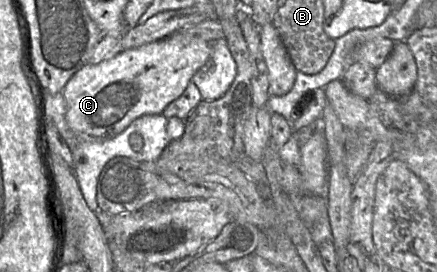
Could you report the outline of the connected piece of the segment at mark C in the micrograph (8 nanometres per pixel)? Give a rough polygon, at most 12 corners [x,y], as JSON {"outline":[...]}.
{"outline":[[176,32],[85,65],[62,90],[85,140],[161,114],[209,61]]}

